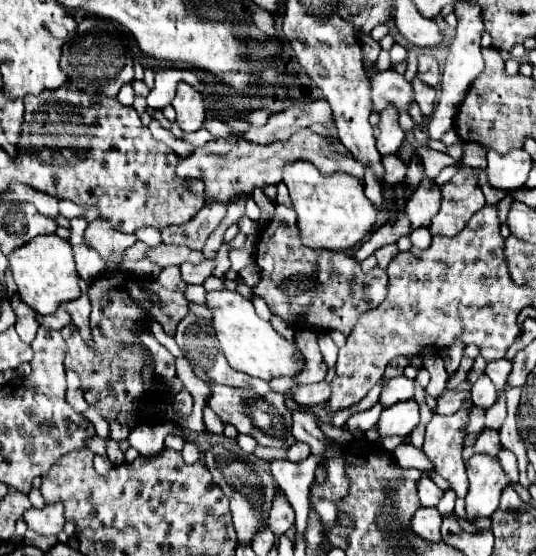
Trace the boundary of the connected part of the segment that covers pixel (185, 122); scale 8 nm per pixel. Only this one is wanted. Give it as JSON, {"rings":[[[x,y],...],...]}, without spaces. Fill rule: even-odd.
{"rings":[[[186,82],[178,84],[176,98],[174,98],[172,106],[176,110],[176,122],[180,124],[180,128],[184,132],[198,130],[206,120],[204,96],[200,92],[196,92],[192,86],[188,86]]]}

